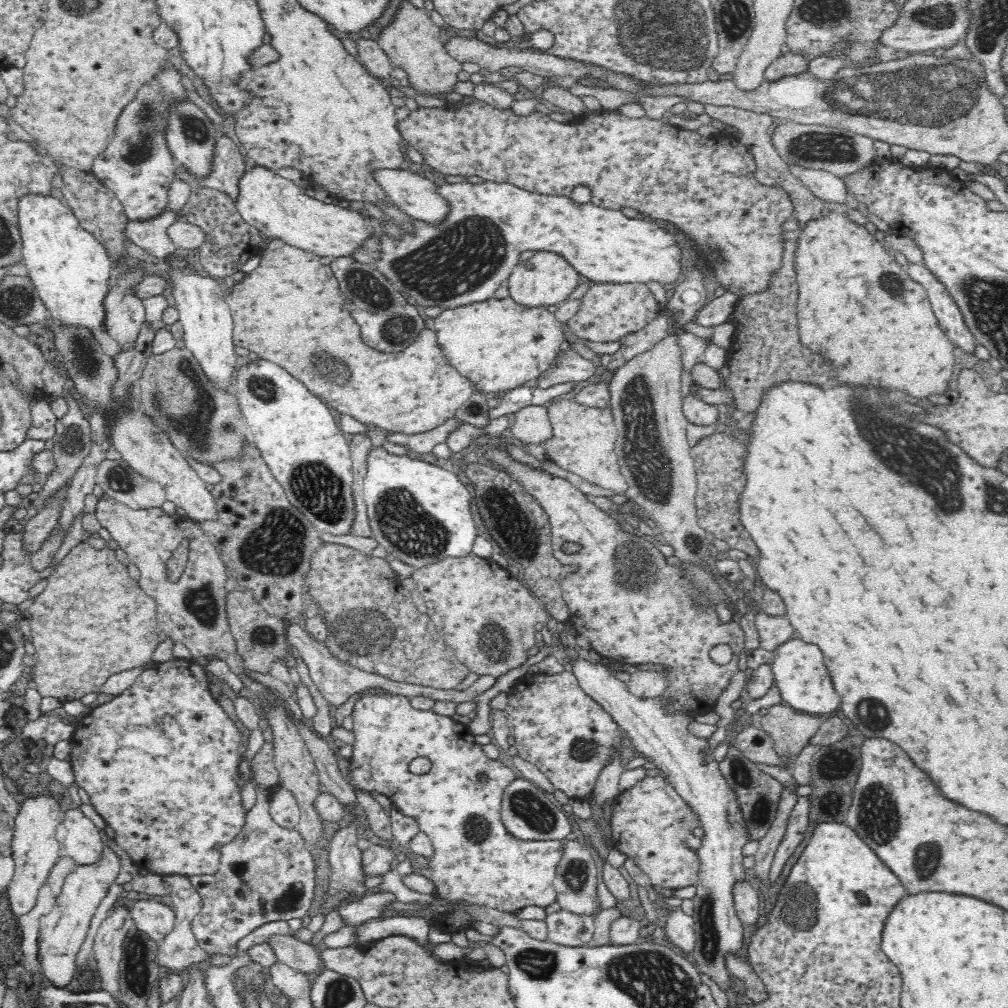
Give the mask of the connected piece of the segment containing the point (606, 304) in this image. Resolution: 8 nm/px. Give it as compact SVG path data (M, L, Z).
M592 281L588 291L579 298L580 308L565 324L578 339L592 342L618 342L624 336L638 332L661 314L654 294L644 284L618 284Z

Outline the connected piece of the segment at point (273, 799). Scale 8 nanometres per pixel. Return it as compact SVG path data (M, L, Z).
M279 786L271 792L269 813L282 828L295 830L298 826L301 810L296 797L286 788Z

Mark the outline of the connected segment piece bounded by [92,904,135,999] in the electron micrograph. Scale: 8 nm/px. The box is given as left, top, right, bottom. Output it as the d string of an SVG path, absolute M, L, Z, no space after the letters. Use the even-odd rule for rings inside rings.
M128 906L113 907L95 935L92 955L97 962L100 987L115 999L120 998L118 972L127 932L134 927L134 917Z

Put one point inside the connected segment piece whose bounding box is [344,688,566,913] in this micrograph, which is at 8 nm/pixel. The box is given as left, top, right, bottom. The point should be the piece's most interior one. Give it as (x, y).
(475, 859)

